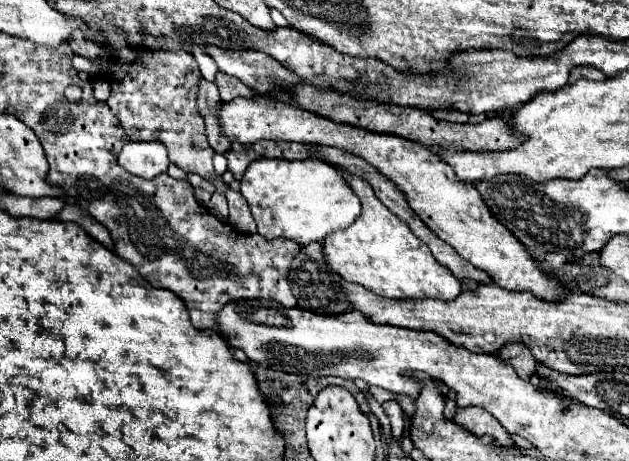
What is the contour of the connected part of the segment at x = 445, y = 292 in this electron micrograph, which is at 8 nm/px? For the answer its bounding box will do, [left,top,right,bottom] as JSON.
[324,171,462,299]

